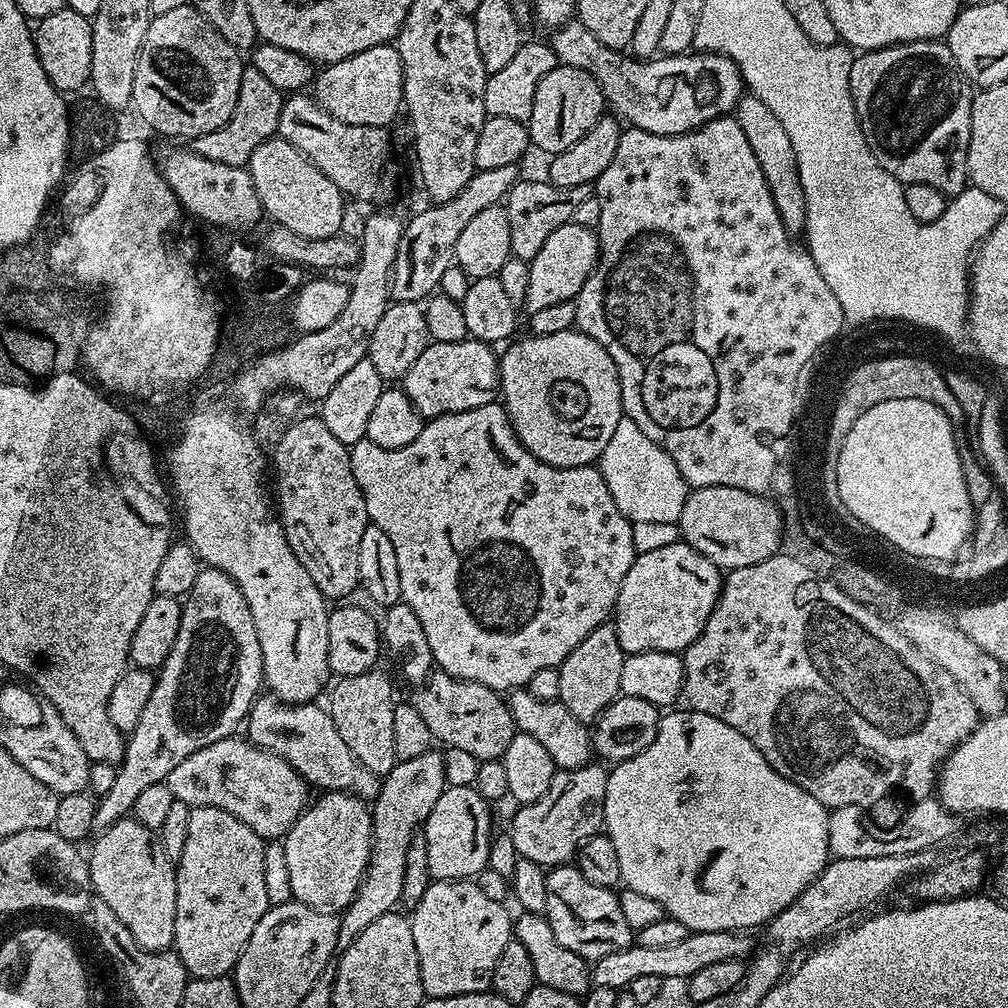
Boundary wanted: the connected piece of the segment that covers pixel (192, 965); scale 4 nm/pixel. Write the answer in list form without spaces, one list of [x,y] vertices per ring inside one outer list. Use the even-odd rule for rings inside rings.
[[[192,808],[190,823],[186,833],[186,847],[182,858],[175,861],[176,870],[176,909],[174,910],[174,938],[172,943],[177,958],[186,966],[193,980],[227,977],[233,971],[246,946],[254,926],[270,907],[266,898],[266,882],[262,875],[264,857],[263,836],[254,834],[246,822],[238,822],[234,814],[217,808]]]

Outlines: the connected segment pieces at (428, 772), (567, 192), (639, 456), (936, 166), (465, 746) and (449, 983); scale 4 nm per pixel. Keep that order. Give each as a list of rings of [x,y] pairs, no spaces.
[[[436,750],[418,754],[418,758],[399,761],[383,777],[380,793],[370,808],[372,853],[368,855],[368,869],[350,902],[349,910],[391,912],[401,903],[407,848],[445,789],[444,757],[439,751],[436,753]]]
[[[521,178],[517,180],[514,187],[509,190],[506,197],[506,207],[510,218],[510,246],[512,255],[531,261],[538,250],[542,250],[542,245],[558,226],[571,221],[574,210],[578,210],[578,205],[593,195],[593,185],[586,186],[554,186],[546,178],[540,180],[527,180]]]
[[[621,415],[614,435],[610,437],[610,442],[606,442],[606,450],[602,450],[598,467],[614,498],[614,506],[618,506],[618,510],[627,520],[631,520],[633,524],[675,524],[679,521],[690,485],[682,478],[674,458],[670,458],[670,454],[666,454],[662,446],[658,446],[650,438],[646,438],[642,430],[638,430],[638,422]]]
[[[915,40],[909,44],[891,44],[888,48],[861,51],[848,68],[848,81],[862,134],[874,158],[878,158],[895,180],[905,186],[934,186],[934,190],[949,198],[969,187],[968,147],[974,88],[954,62],[954,54],[950,54],[947,43]]]
[[[436,670],[413,692],[416,693],[410,696],[410,703],[414,706],[414,710],[418,710],[418,714],[422,714],[422,719],[425,720],[433,741],[440,743],[441,740],[448,748],[467,750],[479,761],[499,760],[506,754],[506,746],[510,746],[510,742],[516,737],[518,729],[508,709],[507,699],[490,686],[454,678],[450,674]]]
[[[471,879],[431,881],[416,907],[410,912],[425,997],[461,996],[487,992],[492,988],[494,970],[502,958],[506,944],[514,938],[514,916],[506,909],[504,904],[494,902],[494,898],[482,894],[482,890],[478,890],[478,886]]]

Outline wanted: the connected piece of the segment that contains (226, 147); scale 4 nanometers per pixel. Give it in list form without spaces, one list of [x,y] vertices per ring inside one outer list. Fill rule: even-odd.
[[[245,67],[234,114],[218,130],[195,137],[190,144],[191,151],[202,154],[202,158],[222,162],[226,166],[245,167],[256,147],[263,140],[273,139],[277,135],[276,127],[284,101],[285,97],[281,92],[257,68]]]

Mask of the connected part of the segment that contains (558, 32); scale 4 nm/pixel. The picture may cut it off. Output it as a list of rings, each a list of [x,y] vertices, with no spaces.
[[[573,18],[551,33],[550,43],[557,61],[565,68],[581,68],[594,77],[604,92],[605,101],[616,107],[615,115],[633,128],[641,128],[650,134],[677,136],[693,132],[719,116],[729,115],[745,91],[740,67],[720,52],[689,50],[683,55],[661,55],[659,58],[633,58],[614,48],[601,48],[598,38],[582,26],[579,18]]]

